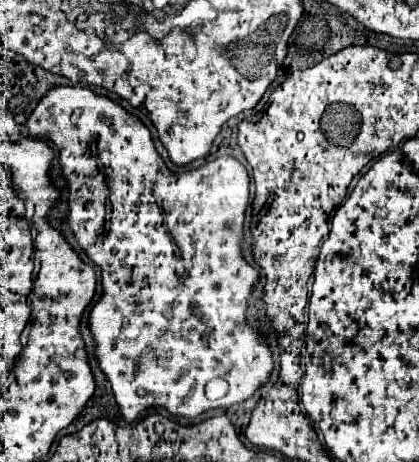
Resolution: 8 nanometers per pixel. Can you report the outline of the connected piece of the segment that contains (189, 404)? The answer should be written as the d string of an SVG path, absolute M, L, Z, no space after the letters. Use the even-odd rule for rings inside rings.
M55 87L49 91L39 105L35 107L33 115L29 117L29 133L35 137L47 137L51 139L57 149L61 151L61 169L67 177L71 189L69 189L69 227L73 229L79 245L85 249L87 255L91 255L93 263L101 267L103 271L103 297L97 301L93 311L89 315L89 327L97 341L97 359L107 375L115 399L119 403L119 409L127 423L135 423L137 417L143 413L143 409L155 407L171 411L171 415L195 419L201 413L217 407L229 407L235 403L241 403L269 379L273 371L273 359L267 341L263 341L263 335L247 325L245 321L245 309L247 309L247 297L251 295L251 287L257 281L257 269L253 269L241 255L241 235L243 235L243 219L245 209L249 203L249 175L247 169L235 159L235 157L219 157L215 161L205 163L199 169L185 171L185 173L173 173L165 167L163 159L159 157L149 129L133 115L129 115L119 103L111 101L109 97L95 95L89 89L81 87Z

